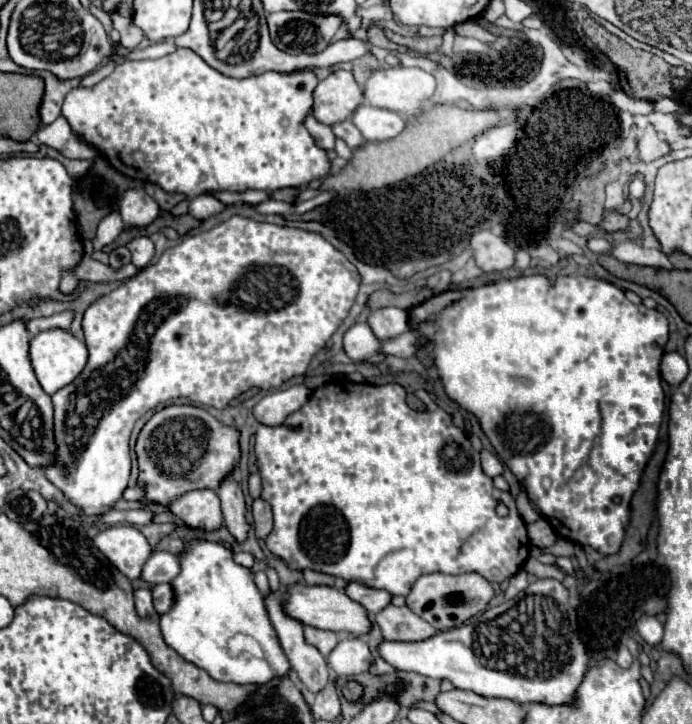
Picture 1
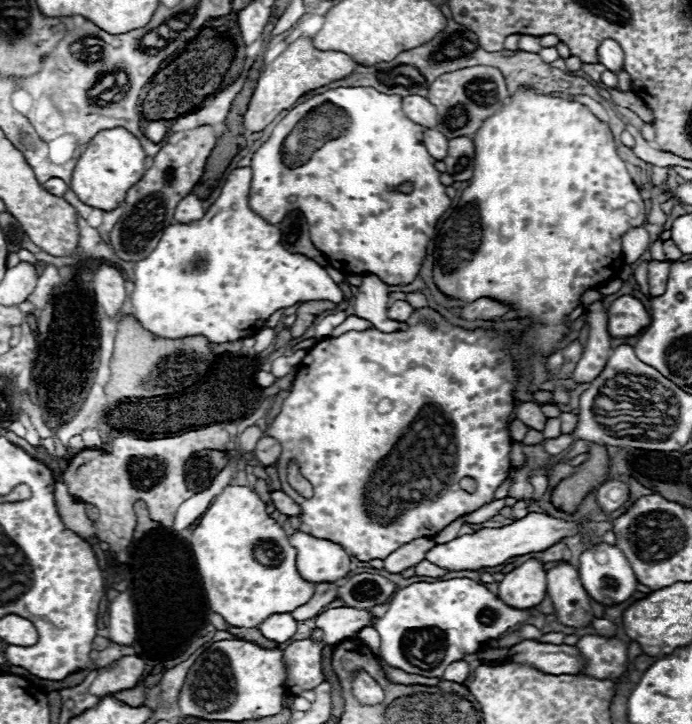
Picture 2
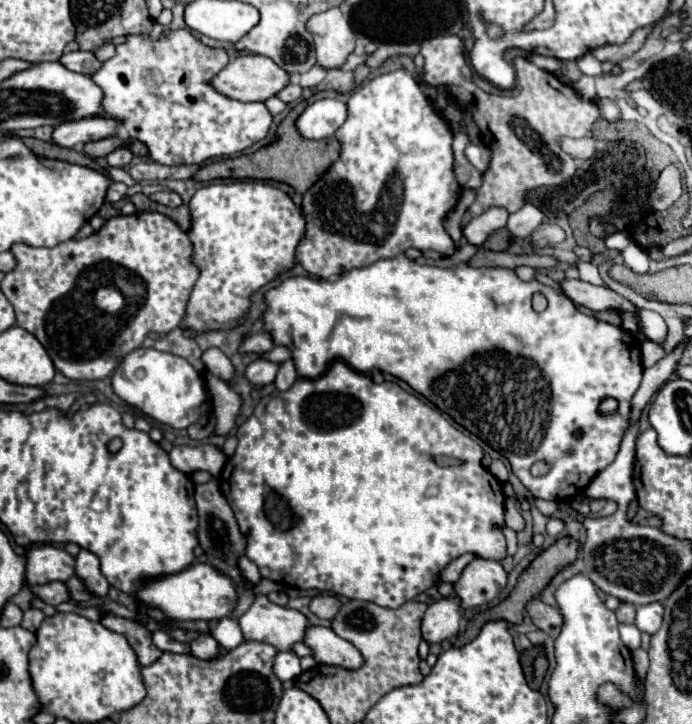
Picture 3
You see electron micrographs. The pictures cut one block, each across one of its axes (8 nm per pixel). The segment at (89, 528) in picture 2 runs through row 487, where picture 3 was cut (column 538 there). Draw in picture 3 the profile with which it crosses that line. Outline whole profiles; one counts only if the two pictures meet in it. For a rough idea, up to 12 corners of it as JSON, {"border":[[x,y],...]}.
{"border":[[540,54],[528,56],[536,66],[556,74],[560,62],[556,58],[546,58]]}

